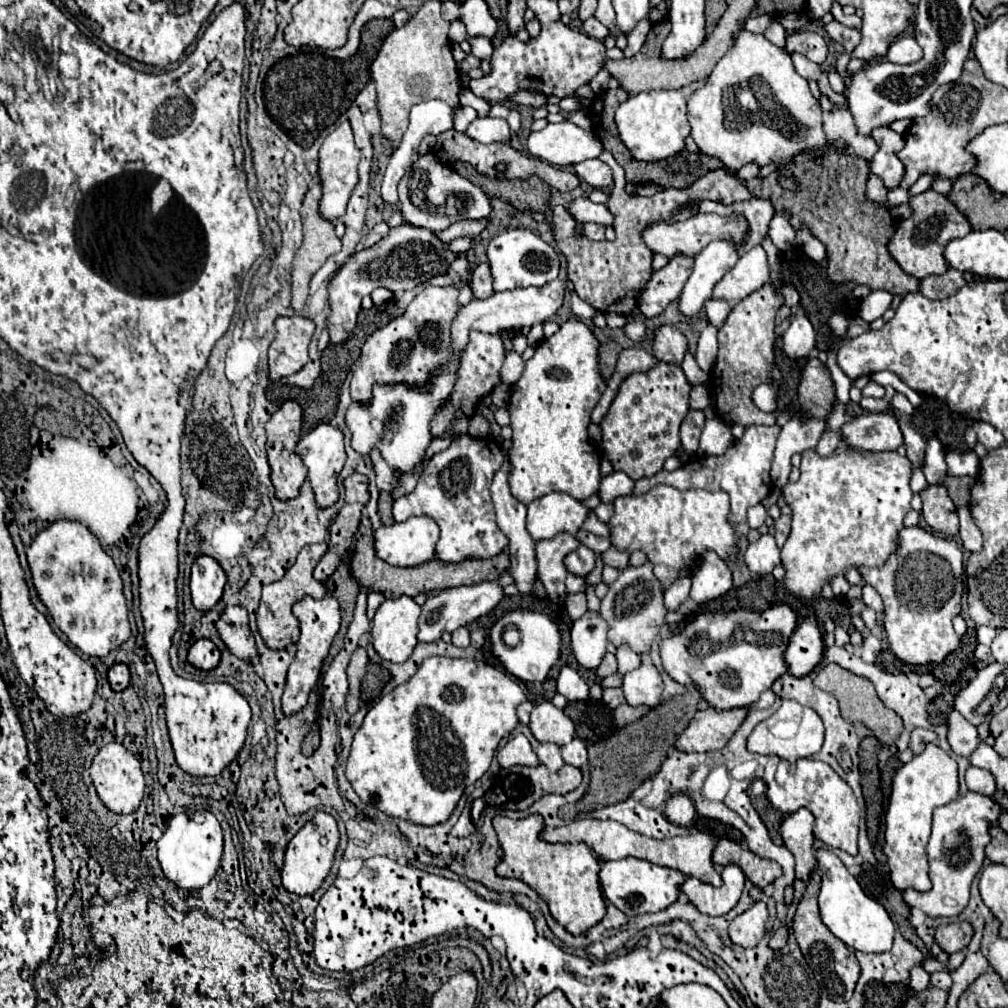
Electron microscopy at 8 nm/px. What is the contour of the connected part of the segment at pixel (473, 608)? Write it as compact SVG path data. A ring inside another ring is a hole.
M481 582L473 586L459 586L459 588L447 588L441 590L437 596L429 596L423 604L423 612L419 618L419 642L433 642L441 638L443 632L453 632L459 626L465 626L467 622L475 620L477 616L489 614L503 598L503 588L497 582Z

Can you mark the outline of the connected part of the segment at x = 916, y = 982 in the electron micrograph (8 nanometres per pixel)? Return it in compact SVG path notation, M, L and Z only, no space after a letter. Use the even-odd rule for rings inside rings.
M917 966L917 968L913 968L911 970L911 988L913 990L925 990L927 986L929 986L929 972L927 970L923 970L921 966Z

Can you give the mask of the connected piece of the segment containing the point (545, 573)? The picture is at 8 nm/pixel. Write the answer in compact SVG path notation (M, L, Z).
M559 532L551 540L537 542L537 574L547 590L549 600L565 598L565 578L567 568L563 564L565 556L581 546L579 538L569 532Z

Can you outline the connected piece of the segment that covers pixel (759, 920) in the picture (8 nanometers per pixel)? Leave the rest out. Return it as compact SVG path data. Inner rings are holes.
M755 902L747 912L737 916L729 926L729 936L733 944L739 944L743 948L755 948L763 936L765 936L765 924L767 924L769 912L765 902Z

